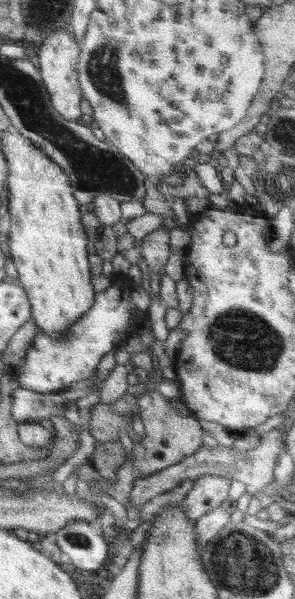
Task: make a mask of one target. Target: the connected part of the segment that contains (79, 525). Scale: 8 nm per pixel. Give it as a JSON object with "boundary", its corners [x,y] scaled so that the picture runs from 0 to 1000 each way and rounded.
{"boundary":[[[231,870],[224,880],[180,890],[203,920],[237,928],[244,940],[278,953],[339,953],[366,928],[369,903],[356,902],[336,875]]]}

